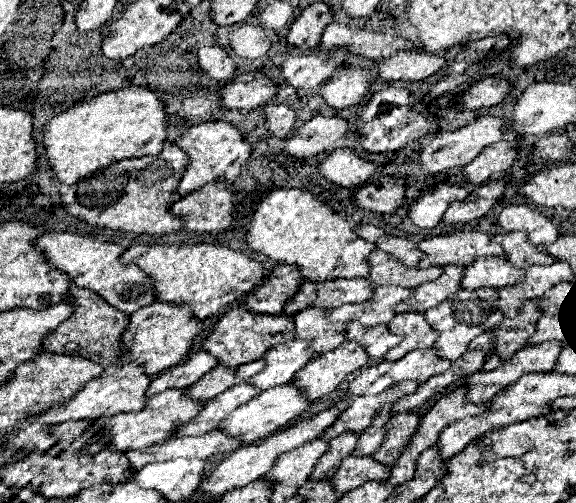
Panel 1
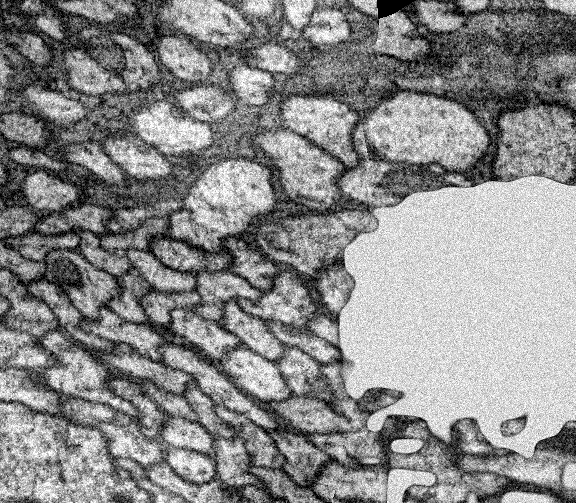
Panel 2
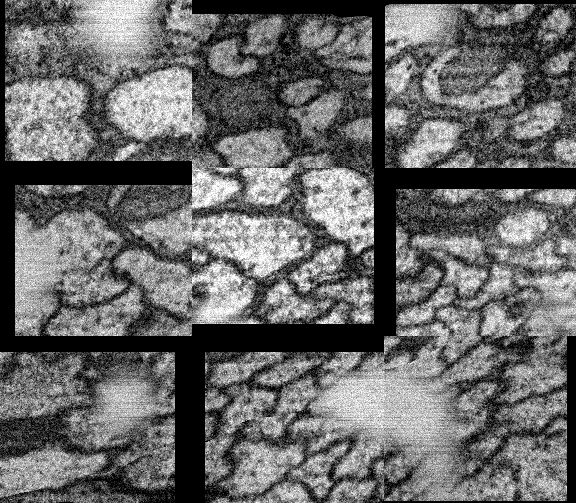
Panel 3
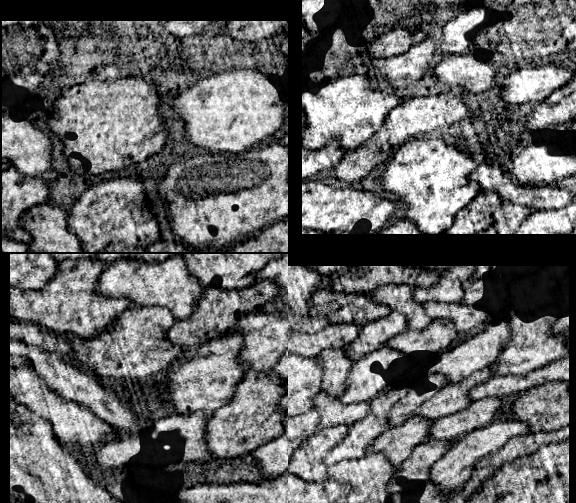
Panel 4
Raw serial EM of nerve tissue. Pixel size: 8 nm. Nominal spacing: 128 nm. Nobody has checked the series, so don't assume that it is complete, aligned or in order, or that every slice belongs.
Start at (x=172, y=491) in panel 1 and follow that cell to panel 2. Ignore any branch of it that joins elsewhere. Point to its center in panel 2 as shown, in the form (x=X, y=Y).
(x=373, y=484)

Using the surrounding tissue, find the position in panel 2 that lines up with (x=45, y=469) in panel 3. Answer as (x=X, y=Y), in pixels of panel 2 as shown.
(x=496, y=464)

